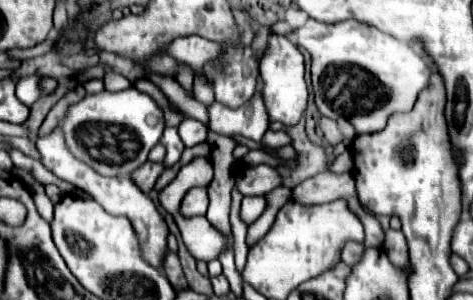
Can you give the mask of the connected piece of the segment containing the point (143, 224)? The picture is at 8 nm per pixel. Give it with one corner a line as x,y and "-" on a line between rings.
55,126
53,132
49,136
39,136
37,138
37,150
41,154
41,164
51,170
57,178
69,182
75,188
81,188
85,192
89,192
109,214
115,216
125,216
131,220
137,236
139,236
139,244
143,250
143,256
149,264
161,268
161,260
163,254
167,250
167,224
163,220
163,216
157,212
157,206
153,204
153,200
141,192
141,188
137,188
137,184
133,184
131,176
101,176
99,172
93,172
93,168
89,168
85,162
77,160
75,156
71,156
69,148
65,148
65,136
61,136
61,128

